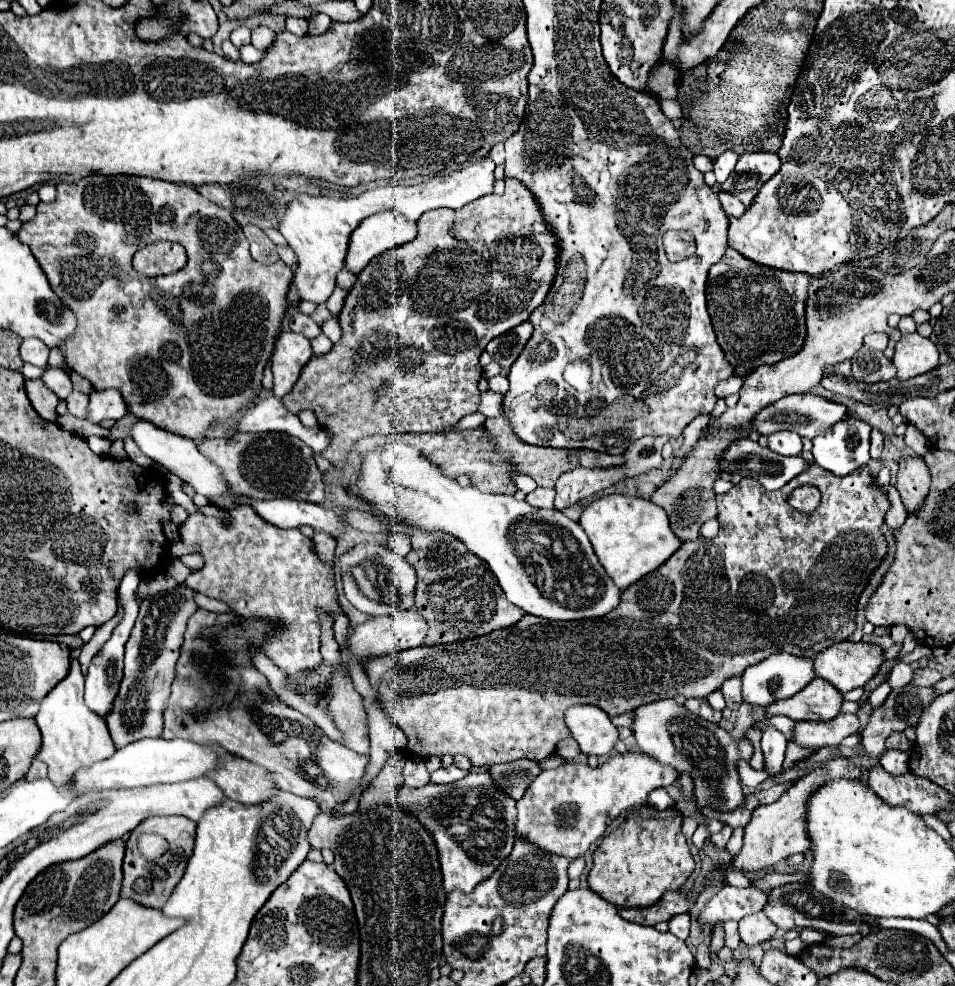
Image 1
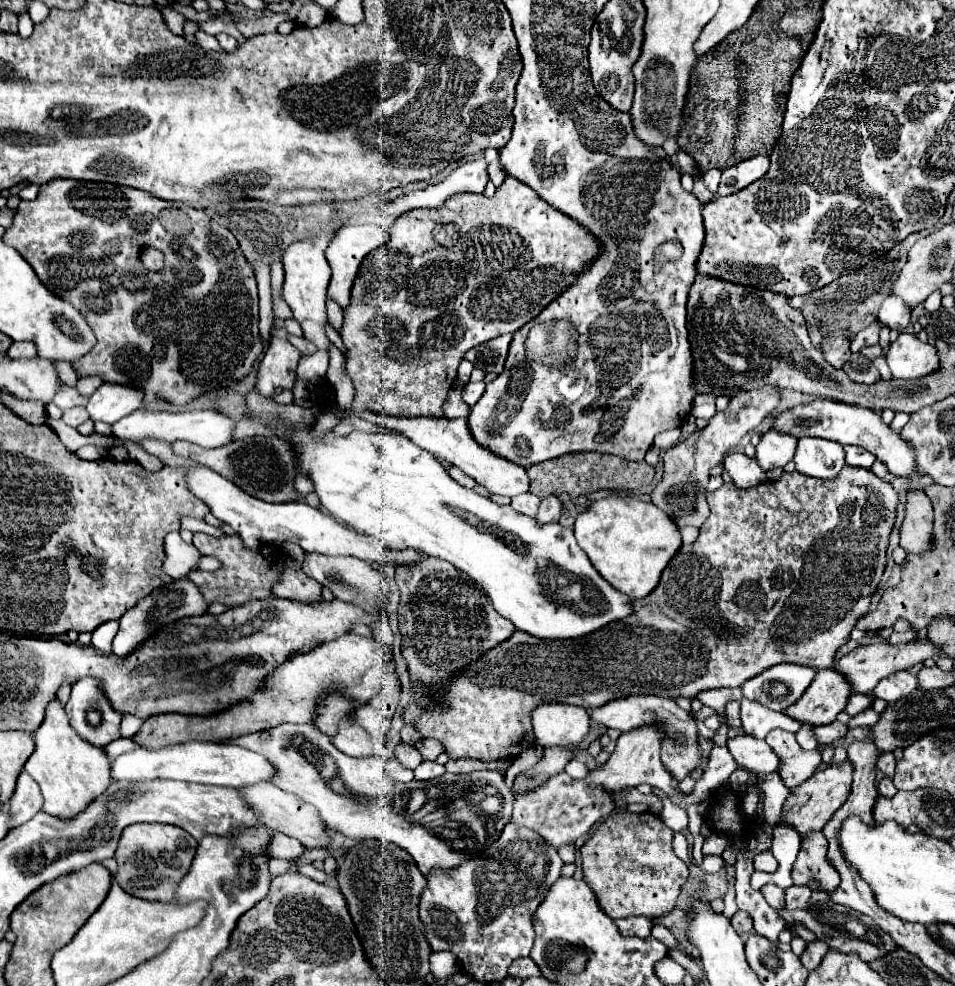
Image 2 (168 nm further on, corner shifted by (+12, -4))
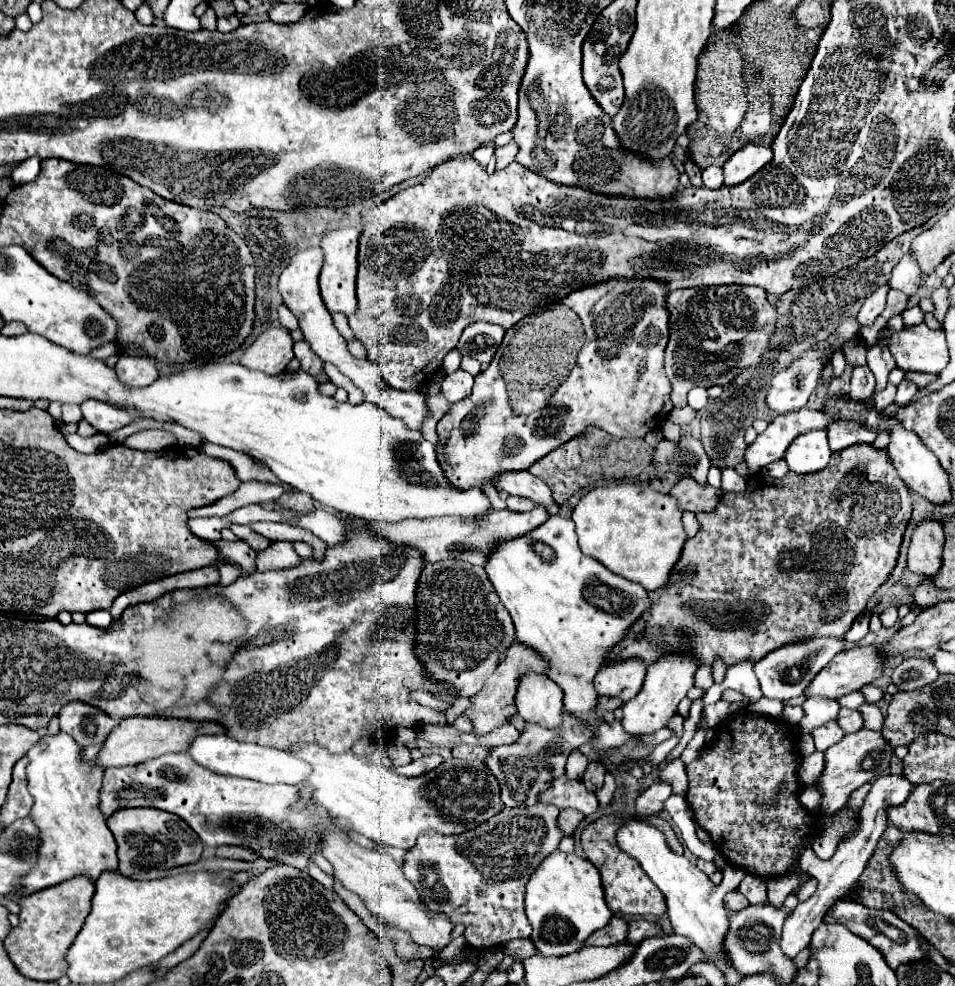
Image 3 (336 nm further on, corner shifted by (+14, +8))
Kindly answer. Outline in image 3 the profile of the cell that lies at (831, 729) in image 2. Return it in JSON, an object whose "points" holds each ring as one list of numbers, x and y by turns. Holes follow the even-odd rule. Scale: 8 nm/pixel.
{"points":[[841,708,837,722,843,728,843,732,857,732,863,728,863,716,851,708]]}

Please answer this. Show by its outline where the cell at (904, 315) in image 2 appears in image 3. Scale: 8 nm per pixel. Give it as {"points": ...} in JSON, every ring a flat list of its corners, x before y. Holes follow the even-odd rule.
{"points":[[907,252,899,264,893,268,891,274,891,288,905,292,907,296,913,296,921,284,921,270,917,268,917,260,913,260,913,254]]}

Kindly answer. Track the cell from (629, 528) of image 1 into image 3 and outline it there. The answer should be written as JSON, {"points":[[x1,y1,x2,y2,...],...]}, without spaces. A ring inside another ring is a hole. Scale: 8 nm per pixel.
{"points":[[611,484,589,490,573,510,573,522,577,526,579,546,581,552,599,560,605,568,613,574,619,574,631,582,641,584,645,590,657,590,669,582,673,564,677,564,681,556,681,548,687,540,683,522,681,522,681,508,677,500,669,494,661,494,649,486,641,484]]}

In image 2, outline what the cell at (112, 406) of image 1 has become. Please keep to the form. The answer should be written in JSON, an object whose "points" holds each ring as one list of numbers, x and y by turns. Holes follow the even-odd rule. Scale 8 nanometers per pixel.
{"points":[[101,384,87,402,87,412,93,422,115,424,141,408,143,392,131,386]]}

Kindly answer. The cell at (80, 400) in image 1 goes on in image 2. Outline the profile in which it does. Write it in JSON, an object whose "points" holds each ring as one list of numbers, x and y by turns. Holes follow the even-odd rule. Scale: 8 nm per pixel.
{"points":[[73,406,73,408,69,408,69,410,63,412,63,422,69,424,69,426,73,426,73,428,77,428,79,424,83,424,87,418,89,416,87,416,87,410,83,406]]}

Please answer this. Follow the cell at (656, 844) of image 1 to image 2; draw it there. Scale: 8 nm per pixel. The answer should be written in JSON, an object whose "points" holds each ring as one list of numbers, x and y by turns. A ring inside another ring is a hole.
{"points":[[621,810,611,814,599,828,597,832,581,846,581,860,583,860,583,880,589,884,593,894,597,896,597,902,601,910,615,918,625,918,625,916,647,916,647,918,657,918,673,910,675,900,679,896,681,886,687,882,687,864,679,860,671,848,671,838,673,832,663,824,663,820,653,814,653,812,629,812]]}

